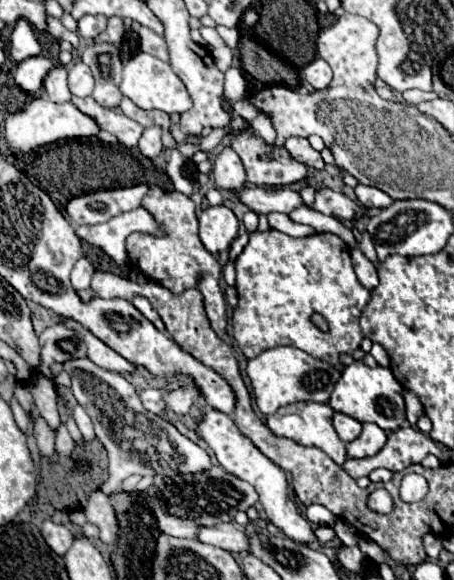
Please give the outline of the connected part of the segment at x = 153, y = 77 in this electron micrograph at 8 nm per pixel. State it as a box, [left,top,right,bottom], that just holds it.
[119,53,193,115]

